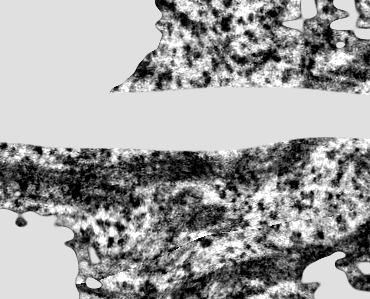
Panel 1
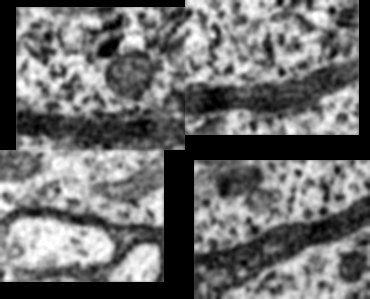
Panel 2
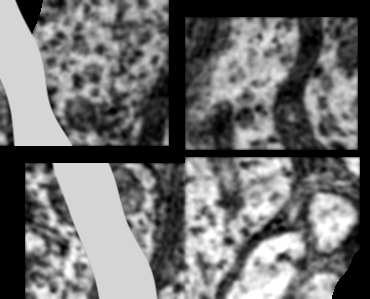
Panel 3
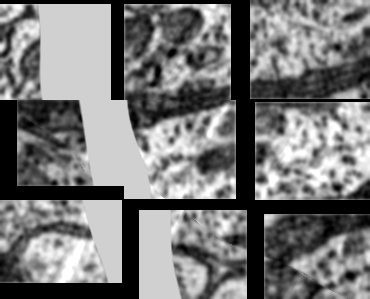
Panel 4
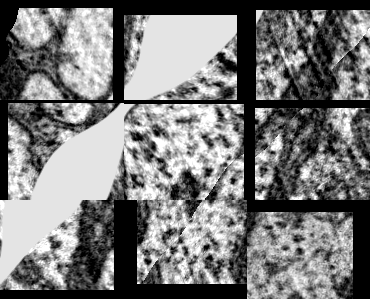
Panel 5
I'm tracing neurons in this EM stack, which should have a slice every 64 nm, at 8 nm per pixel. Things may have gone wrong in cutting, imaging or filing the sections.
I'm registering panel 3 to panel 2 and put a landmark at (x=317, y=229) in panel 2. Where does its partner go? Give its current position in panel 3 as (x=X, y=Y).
(x=297, y=72)

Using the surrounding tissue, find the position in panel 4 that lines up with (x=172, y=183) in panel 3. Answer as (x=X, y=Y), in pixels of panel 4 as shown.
(x=142, y=99)

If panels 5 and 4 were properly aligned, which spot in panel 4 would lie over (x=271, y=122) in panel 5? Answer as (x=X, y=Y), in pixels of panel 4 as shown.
(x=58, y=122)

